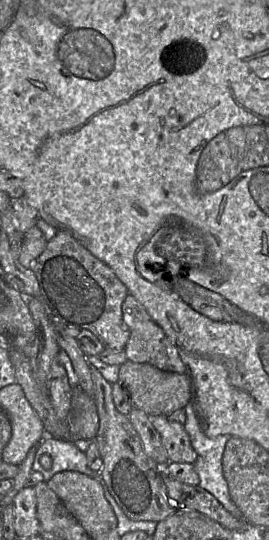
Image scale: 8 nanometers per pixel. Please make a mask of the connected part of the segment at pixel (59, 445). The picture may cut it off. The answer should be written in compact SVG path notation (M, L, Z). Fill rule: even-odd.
M46 435L38 446L32 471L42 474L46 483L55 474L62 471L80 472L102 482L101 474L96 474L88 465L85 455L87 443L87 441L65 441ZM44 454L48 454L52 458L50 469L44 469L40 464L40 458Z

